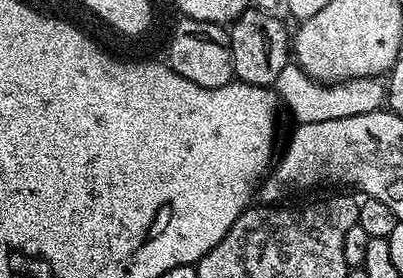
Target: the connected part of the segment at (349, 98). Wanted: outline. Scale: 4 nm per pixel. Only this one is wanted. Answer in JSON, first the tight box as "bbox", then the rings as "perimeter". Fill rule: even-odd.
{"bbox":[275,65,387,124],"perimeter":[[[290,65],[279,73],[275,84],[280,102],[289,106],[298,124],[331,121],[339,117],[355,117],[363,113],[382,110],[387,99],[387,87],[380,78],[348,79],[345,83],[319,83],[309,78],[300,67]]]}

